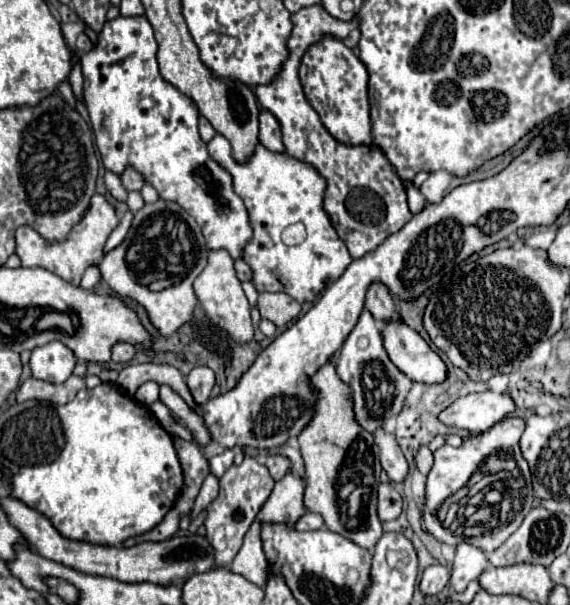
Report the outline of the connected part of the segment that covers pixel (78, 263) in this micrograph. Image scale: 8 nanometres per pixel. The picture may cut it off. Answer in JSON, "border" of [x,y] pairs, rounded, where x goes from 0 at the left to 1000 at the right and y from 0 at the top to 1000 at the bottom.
{"border":[[[168,319],[161,326],[158,345],[144,359],[144,365],[123,382],[123,388],[119,388],[119,395],[112,402],[84,405],[56,375],[42,372],[42,375],[35,375],[28,382],[28,421],[35,425],[39,441],[74,441],[74,445],[84,445],[88,451],[98,451],[102,458],[109,458],[123,471],[137,474],[151,441],[175,431],[179,408],[182,408],[189,388],[196,385],[196,379],[204,379],[204,372],[207,372],[207,362],[200,355],[200,342],[179,322]]]}

